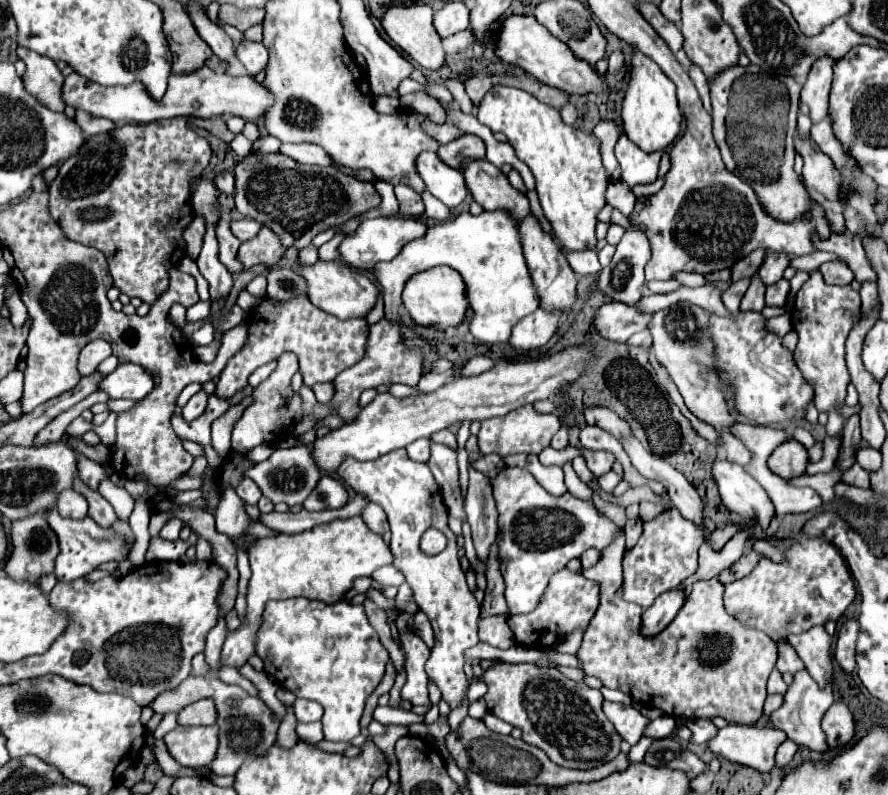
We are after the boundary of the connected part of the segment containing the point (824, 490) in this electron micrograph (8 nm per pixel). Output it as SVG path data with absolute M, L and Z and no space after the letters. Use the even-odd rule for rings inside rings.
M836 469L832 473L820 473L820 475L802 475L796 479L790 479L788 483L794 487L812 487L816 493L820 493L820 497L824 499L824 503L834 503L836 495L834 495L834 485L842 479L842 473Z

